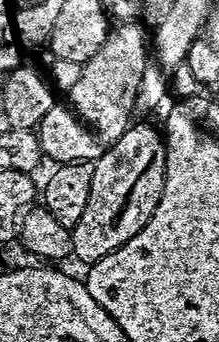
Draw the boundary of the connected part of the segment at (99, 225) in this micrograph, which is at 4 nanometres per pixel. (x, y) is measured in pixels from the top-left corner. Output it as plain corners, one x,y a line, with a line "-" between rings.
129,123
128,129
94,162
94,178
90,178
90,199
82,218
70,230
72,256
89,266
116,252
154,214
164,185
164,137
159,127

